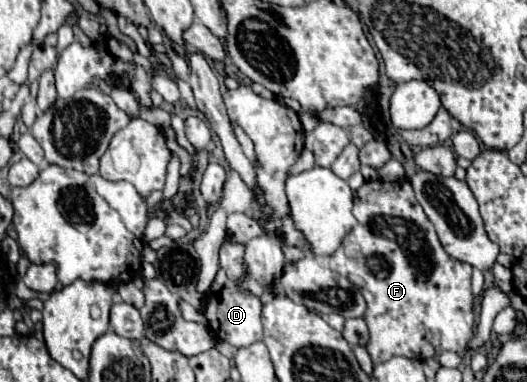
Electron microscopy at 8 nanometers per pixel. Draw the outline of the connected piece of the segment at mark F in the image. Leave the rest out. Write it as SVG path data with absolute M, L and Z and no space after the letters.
M367 181L355 193L353 215L357 219L355 229L343 239L341 247L331 255L329 267L345 275L353 285L357 285L367 301L365 321L369 327L369 345L367 353L373 365L387 361L389 357L401 355L409 359L437 359L443 351L455 351L459 357L465 357L467 343L473 337L475 311L473 311L473 293L471 293L471 265L459 259L449 257L441 247L433 223L423 213L421 205L413 195L409 181L383 183Z

